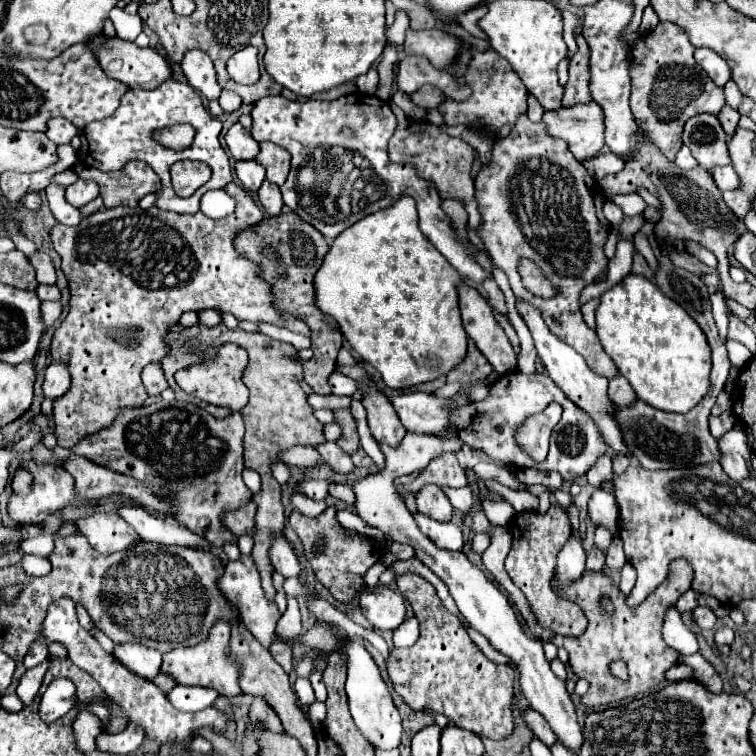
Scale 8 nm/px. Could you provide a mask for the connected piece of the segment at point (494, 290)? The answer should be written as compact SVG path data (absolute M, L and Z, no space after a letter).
M493 277L491 279L487 279L485 283L483 283L483 287L487 289L487 293L489 293L489 305L493 307L493 311L497 311L499 315L509 315L509 311L507 311L507 305L505 305L505 297L503 297L503 293L501 293L501 289L497 287L497 283L493 281Z

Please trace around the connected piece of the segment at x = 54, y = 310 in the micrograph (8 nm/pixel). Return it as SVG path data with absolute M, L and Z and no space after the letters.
M43 301L41 303L41 317L47 327L51 327L61 315L61 303L59 301Z

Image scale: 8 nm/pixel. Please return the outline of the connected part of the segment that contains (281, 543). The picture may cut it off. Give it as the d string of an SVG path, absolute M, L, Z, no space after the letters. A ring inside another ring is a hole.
M281 533L273 535L273 541L271 541L271 549L269 549L269 559L273 563L273 567L277 569L277 573L285 575L285 577L297 577L301 567L299 567L299 561L293 553L293 547L291 543L287 541L287 537Z

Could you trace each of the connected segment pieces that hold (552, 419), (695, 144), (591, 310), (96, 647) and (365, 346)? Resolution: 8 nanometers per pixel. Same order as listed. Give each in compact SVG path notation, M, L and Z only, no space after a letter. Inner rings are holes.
M552 402L545 411L529 417L519 429L515 431L515 439L525 449L525 453L541 463L545 461L549 451L549 438L551 429L557 425L562 416L562 407L556 402Z
M701 113L691 117L685 123L683 143L691 149L697 163L707 171L731 163L727 151L727 135L719 119L713 115Z
M593 299L593 301L589 301L587 305L583 305L583 309L581 309L583 319L585 319L585 323L587 323L591 329L596 328L595 307L597 307L597 303L599 303L599 299Z
M65 597L49 605L47 617L43 621L43 637L37 643L31 645L29 653L23 659L23 665L27 669L31 669L31 667L39 665L41 661L45 661L47 659L47 645L53 643L53 641L59 641L59 643L65 645L65 649L69 651L69 659L77 667L85 669L103 687L103 691L107 693L107 701L121 707L127 713L129 723L141 725L145 729L147 739L153 739L157 743L175 743L175 741L183 743L183 741L195 737L195 731L199 727L205 727L205 725L217 727L219 733L225 733L225 725L227 725L227 719L229 719L227 715L223 715L215 707L209 707L209 709L203 709L203 711L197 711L197 713L177 711L157 685L153 685L149 679L137 677L135 673L125 669L111 653L105 653L101 649L101 645L79 625L77 615L75 615L75 603L65 599Z
M401 197L393 207L371 213L345 229L331 245L315 275L317 307L339 321L341 333L357 355L371 363L391 389L433 381L455 369L467 353L467 333L459 313L459 285L463 277L421 233L413 197Z

